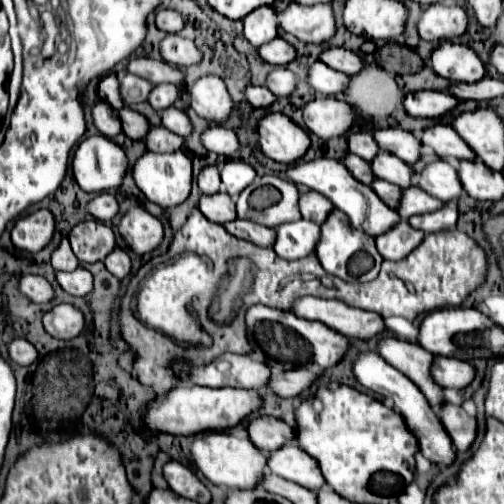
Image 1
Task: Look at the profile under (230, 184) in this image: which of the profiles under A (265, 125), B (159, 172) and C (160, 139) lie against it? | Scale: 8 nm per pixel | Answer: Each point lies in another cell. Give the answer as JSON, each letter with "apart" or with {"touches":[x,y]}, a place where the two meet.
{"A":"apart","B":"apart","C":"apart"}

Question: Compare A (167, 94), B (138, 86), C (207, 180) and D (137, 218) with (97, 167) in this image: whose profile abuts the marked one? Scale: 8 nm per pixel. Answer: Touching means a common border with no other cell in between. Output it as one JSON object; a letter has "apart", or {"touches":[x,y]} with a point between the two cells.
{"A":"apart","B":"apart","C":"apart","D":"apart"}

